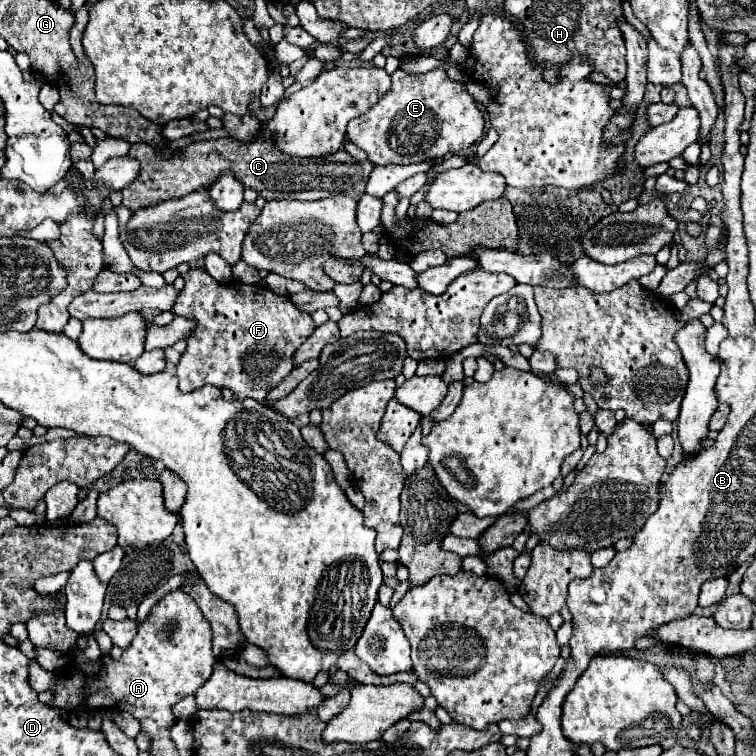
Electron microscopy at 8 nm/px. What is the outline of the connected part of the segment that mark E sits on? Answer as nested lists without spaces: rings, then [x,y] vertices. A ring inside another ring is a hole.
[[[397,69],[391,75],[391,89],[363,117],[347,125],[347,137],[361,147],[375,165],[409,165],[449,153],[469,151],[483,139],[485,117],[463,81],[455,81],[445,69],[429,73],[405,73]]]

